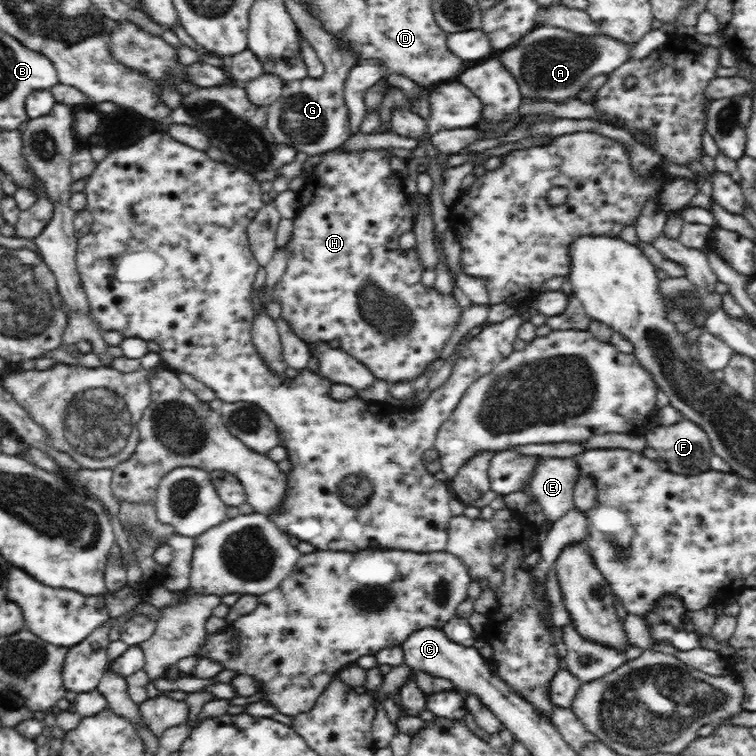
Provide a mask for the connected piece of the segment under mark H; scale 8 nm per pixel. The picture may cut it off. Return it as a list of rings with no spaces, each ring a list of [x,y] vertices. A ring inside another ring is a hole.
[[[339,147],[322,155],[321,162],[309,170],[304,186],[298,191],[301,208],[293,218],[292,236],[284,247],[288,253],[289,261],[286,270],[281,274],[280,280],[269,292],[270,300],[277,302],[281,306],[281,317],[288,322],[290,328],[307,345],[314,346],[316,342],[339,340],[340,349],[353,356],[361,364],[366,365],[376,379],[381,379],[388,383],[402,380],[410,381],[410,378],[415,380],[423,374],[430,362],[441,357],[441,352],[446,346],[448,338],[452,336],[452,332],[454,332],[463,310],[458,305],[456,296],[452,295],[452,292],[436,291],[435,283],[424,284],[419,244],[412,244],[412,248],[404,248],[404,244],[400,244],[400,236],[404,236],[404,232],[412,232],[415,225],[415,215],[412,213],[412,208],[410,208],[408,203],[413,188],[407,185],[407,178],[404,175],[400,175],[400,172],[392,171],[390,167],[391,158],[392,154],[384,148],[344,152]]]

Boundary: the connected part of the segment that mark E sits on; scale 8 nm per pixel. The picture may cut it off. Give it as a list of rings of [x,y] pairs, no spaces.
[[[540,457],[530,478],[532,499],[544,513],[549,525],[573,510],[573,490],[580,479],[572,458]]]

